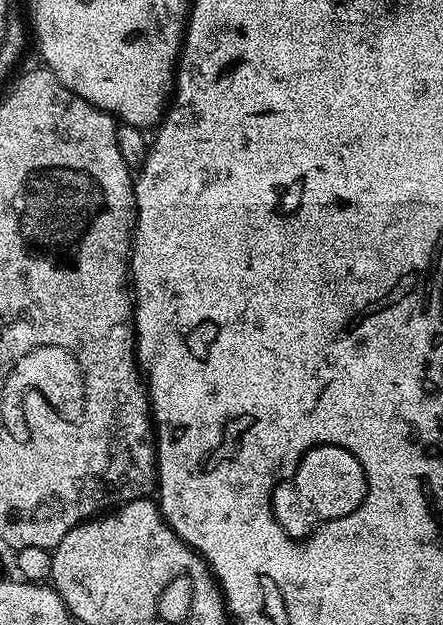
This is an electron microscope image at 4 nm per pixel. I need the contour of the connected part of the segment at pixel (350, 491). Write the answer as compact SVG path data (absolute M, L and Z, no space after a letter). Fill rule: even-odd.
M313 446L298 462L292 481L306 505L322 520L348 516L348 512L360 508L366 495L366 477L360 460L339 446Z

